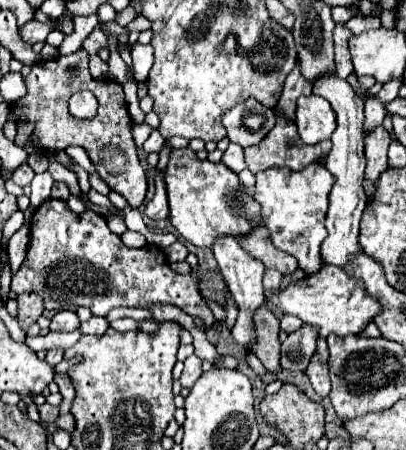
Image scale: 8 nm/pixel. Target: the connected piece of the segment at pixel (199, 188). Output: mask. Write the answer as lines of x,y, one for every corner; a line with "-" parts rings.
189,147
173,149
165,183
169,195
169,221
191,245
211,249
213,241
221,235
243,237
263,225
261,205
253,199
249,189
241,185
237,173
223,165
223,161
201,161

